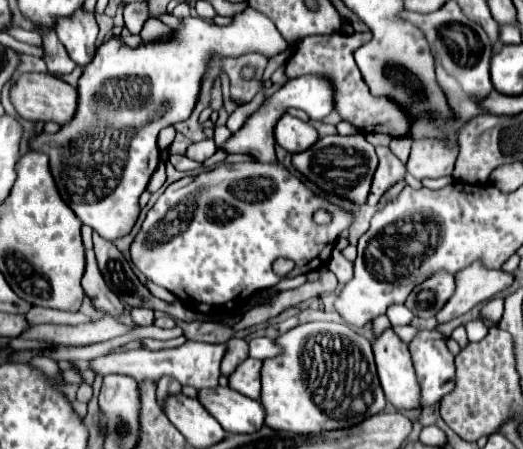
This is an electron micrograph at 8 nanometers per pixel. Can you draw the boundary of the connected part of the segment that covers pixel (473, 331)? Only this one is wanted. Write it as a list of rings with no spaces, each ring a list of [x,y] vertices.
[[[471,321],[469,325],[465,325],[465,329],[467,329],[467,337],[469,337],[469,341],[481,341],[485,335],[487,335],[487,325],[481,325],[479,321]]]

